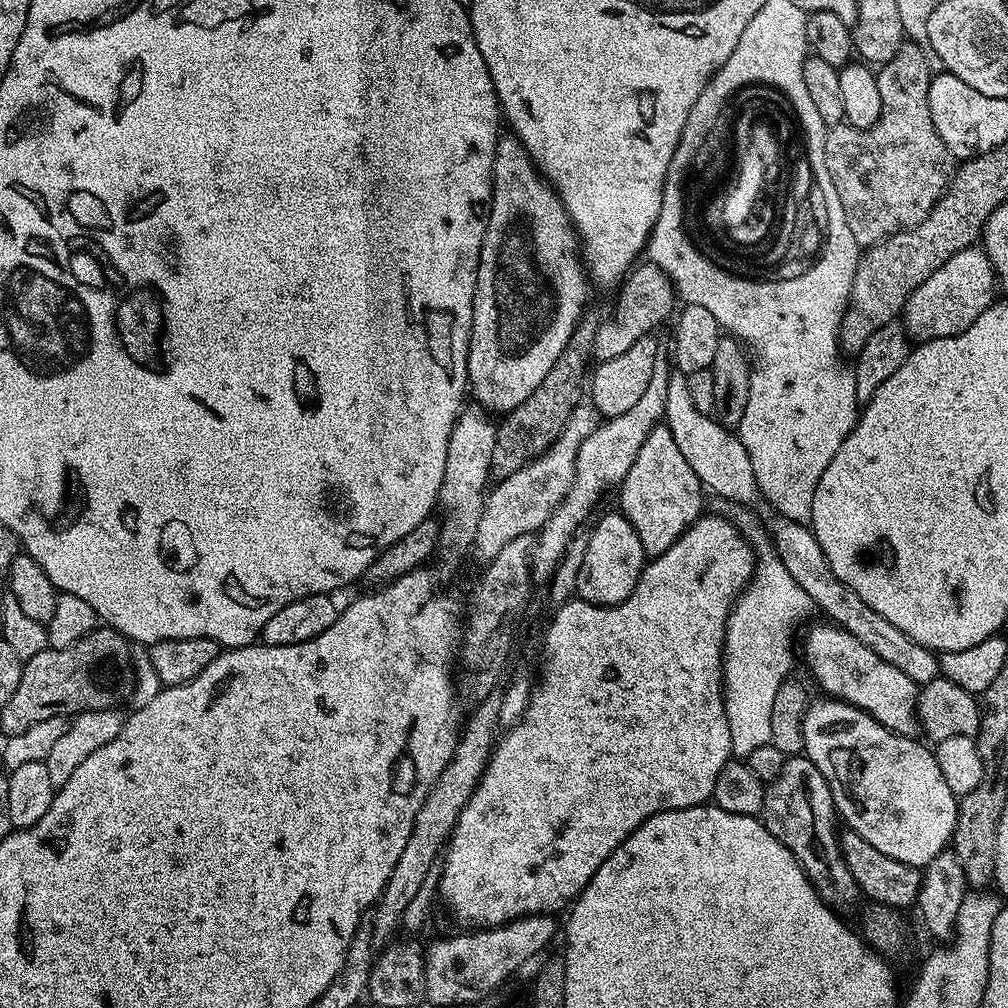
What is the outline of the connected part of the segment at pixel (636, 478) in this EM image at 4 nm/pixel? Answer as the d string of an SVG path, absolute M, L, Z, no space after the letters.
M663 422L650 430L646 442L642 442L642 450L638 450L634 466L630 466L626 478L618 485L619 492L619 511L630 522L630 526L634 526L644 547L644 555L648 558L655 558L670 550L676 539L695 520L700 519L700 507L706 497L698 474L690 470L690 462L682 458L678 442L674 442L668 425Z

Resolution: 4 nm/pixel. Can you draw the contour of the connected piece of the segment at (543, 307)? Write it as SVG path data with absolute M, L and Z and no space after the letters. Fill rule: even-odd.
M501 135L500 141L496 144L496 157L492 167L492 203L488 206L488 225L482 238L480 247L480 257L478 258L478 270L476 271L476 289L472 299L472 333L468 339L468 384L470 392L476 395L475 403L481 407L490 409L489 411L507 414L525 402L526 398L541 385L543 378L554 366L558 356L567 348L570 336L574 334L576 323L580 320L586 307L588 299L588 288L590 289L587 277L584 275L584 268L578 253L576 236L568 220L564 204L560 201L555 189L548 183L545 177L540 175L540 169L536 163L528 156L528 151L522 146L522 142L517 140L515 135Z

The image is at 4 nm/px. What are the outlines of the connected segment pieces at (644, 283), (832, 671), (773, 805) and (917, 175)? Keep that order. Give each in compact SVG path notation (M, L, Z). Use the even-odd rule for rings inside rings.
M651 262L633 267L632 271L624 277L616 294L616 309L613 312L611 310L610 318L604 320L597 337L594 338L593 357L597 361L618 358L618 354L630 350L630 346L634 346L638 338L655 333L657 331L655 328L668 315L669 317L673 315L678 304L676 287L672 284L672 279L658 265ZM672 307L674 307L673 312Z
M831 622L816 624L808 632L804 640L804 660L812 671L814 679L820 683L821 693L837 700L844 700L855 708L882 722L884 728L896 732L900 736L915 737L918 732L916 702L918 686L898 666L890 666L890 662L882 662L870 646L864 646L846 629Z
M797 754L787 757L782 766L782 774L778 774L778 778L774 778L765 787L762 822L770 830L770 834L774 834L778 842L782 842L782 846L786 846L795 854L802 870L808 875L808 881L816 887L816 892L829 908L833 910L852 908L856 904L856 899L861 899L860 887L854 882L854 874L850 874L850 866L840 853L840 837L838 827L836 828L838 813L832 791L826 778L822 778L822 770L818 770L818 766L814 766L814 762L810 762L807 755Z
M905 42L890 58L890 62L879 65L876 72L878 94L882 94L882 114L878 122L869 128L851 128L847 122L827 129L825 134L825 156L830 177L838 190L849 224L850 233L859 246L871 246L895 232L913 228L930 214L940 195L948 187L954 175L954 157L946 142L934 130L934 118L930 118L930 82L934 69L928 65L930 56L923 47Z

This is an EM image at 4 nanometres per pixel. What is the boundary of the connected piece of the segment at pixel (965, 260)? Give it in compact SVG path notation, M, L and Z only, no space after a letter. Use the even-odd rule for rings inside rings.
M983 247L958 250L958 254L938 266L938 270L934 270L934 274L930 274L930 278L926 278L926 282L922 282L922 286L910 294L902 313L904 331L916 342L962 334L974 326L974 322L978 322L978 314L993 304L997 299L996 292L998 293L996 270Z

